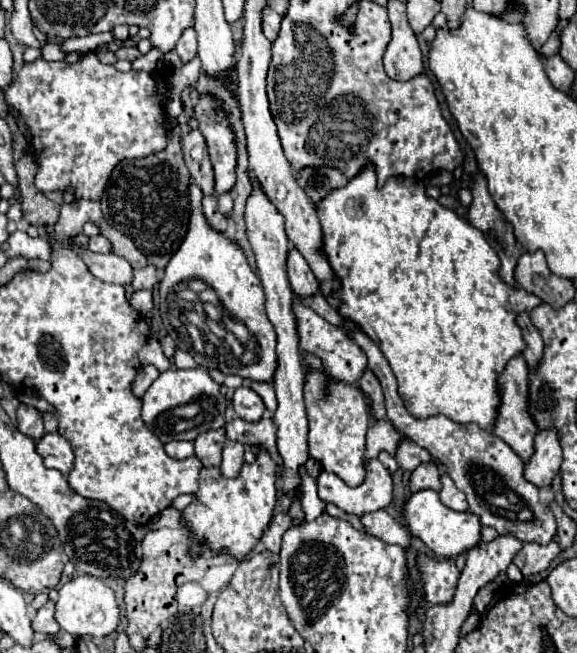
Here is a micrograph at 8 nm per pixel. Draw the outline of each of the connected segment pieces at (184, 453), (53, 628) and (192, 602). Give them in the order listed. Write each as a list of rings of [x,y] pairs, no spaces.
[[[168,442],[168,444],[164,446],[164,450],[166,450],[166,454],[168,454],[170,458],[184,460],[184,458],[188,458],[188,456],[194,454],[194,444],[192,444],[192,442]]]
[[[46,602],[46,606],[42,606],[34,620],[32,620],[32,630],[38,634],[46,634],[46,636],[56,636],[60,632],[58,622],[54,620],[54,602]]]
[[[186,582],[186,584],[178,586],[178,592],[176,592],[178,604],[180,606],[188,606],[188,608],[194,608],[194,606],[204,604],[206,596],[208,594],[204,592],[204,588],[198,582]]]

